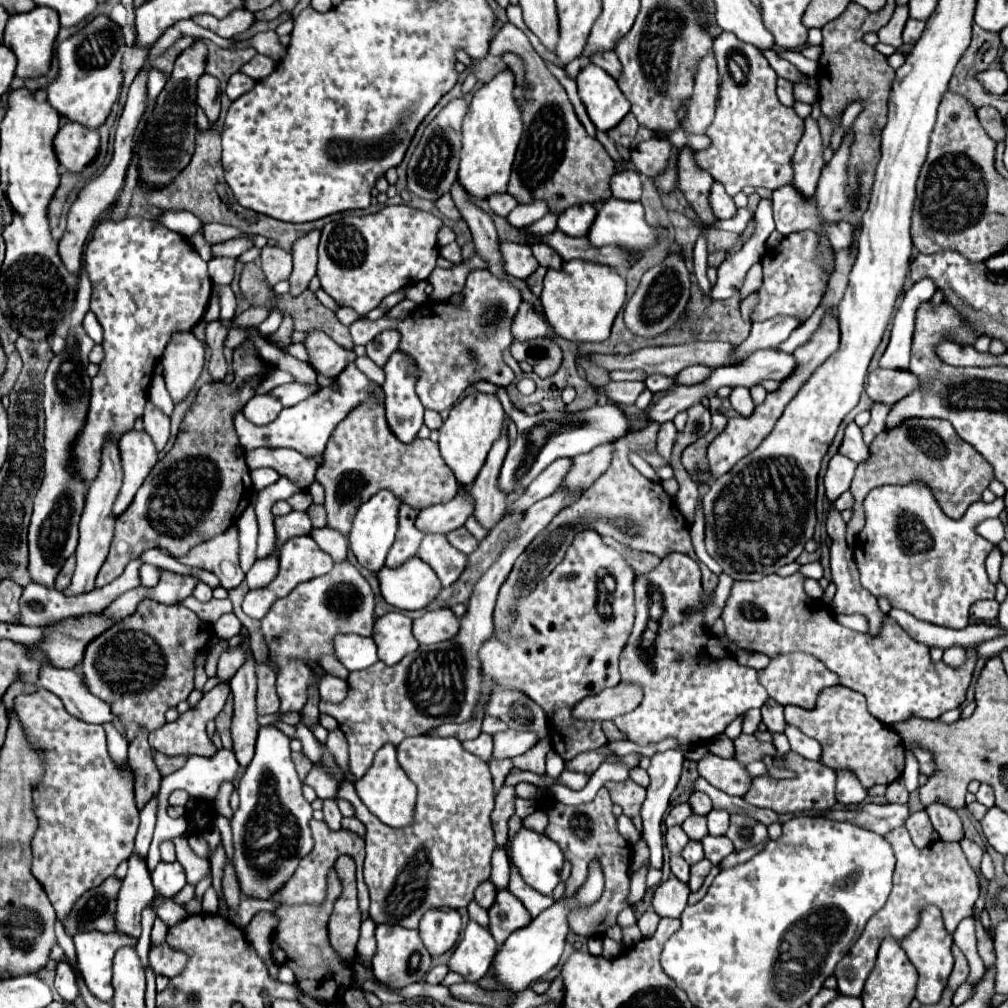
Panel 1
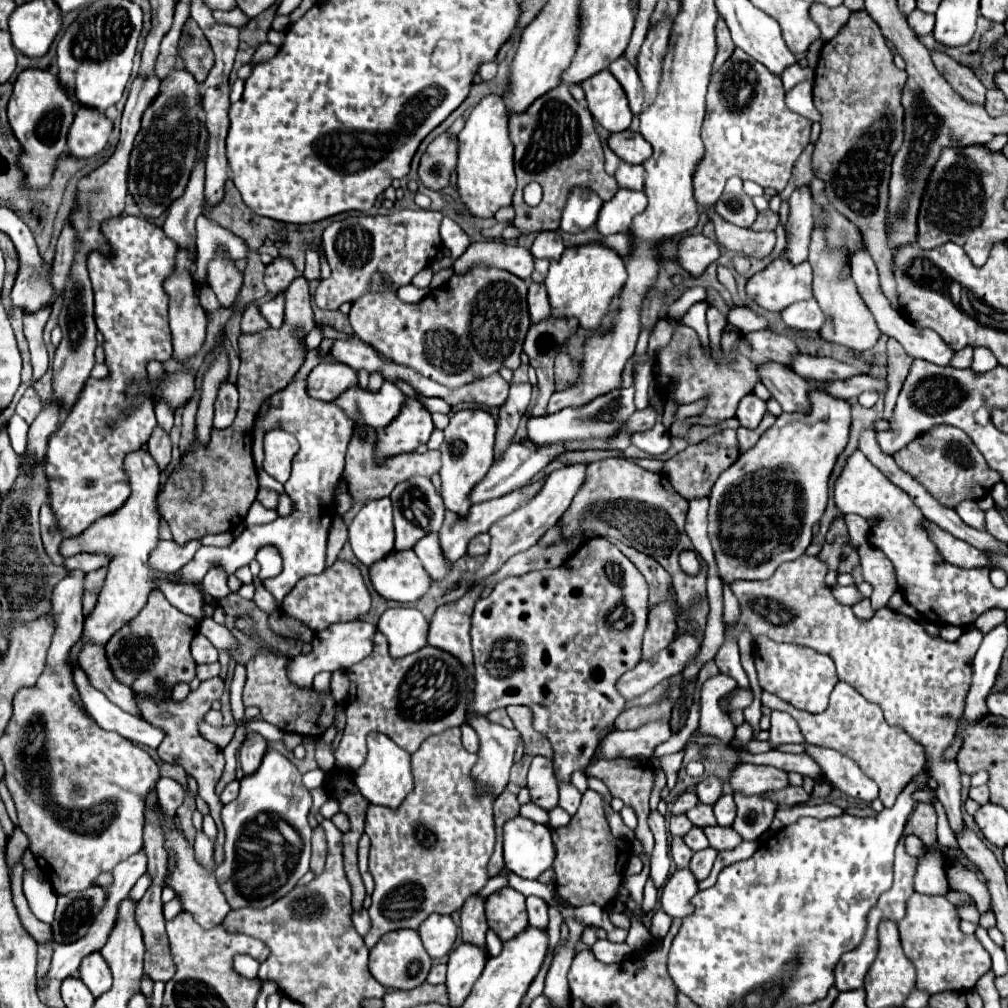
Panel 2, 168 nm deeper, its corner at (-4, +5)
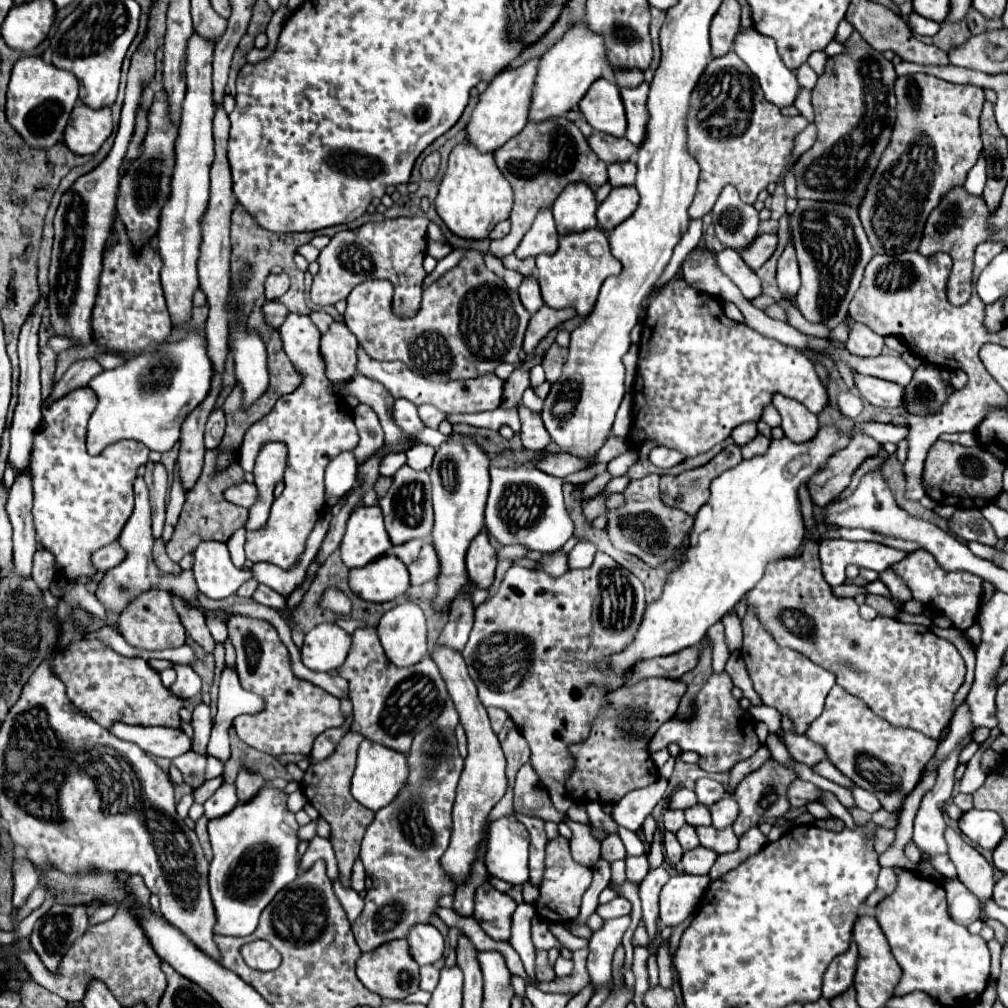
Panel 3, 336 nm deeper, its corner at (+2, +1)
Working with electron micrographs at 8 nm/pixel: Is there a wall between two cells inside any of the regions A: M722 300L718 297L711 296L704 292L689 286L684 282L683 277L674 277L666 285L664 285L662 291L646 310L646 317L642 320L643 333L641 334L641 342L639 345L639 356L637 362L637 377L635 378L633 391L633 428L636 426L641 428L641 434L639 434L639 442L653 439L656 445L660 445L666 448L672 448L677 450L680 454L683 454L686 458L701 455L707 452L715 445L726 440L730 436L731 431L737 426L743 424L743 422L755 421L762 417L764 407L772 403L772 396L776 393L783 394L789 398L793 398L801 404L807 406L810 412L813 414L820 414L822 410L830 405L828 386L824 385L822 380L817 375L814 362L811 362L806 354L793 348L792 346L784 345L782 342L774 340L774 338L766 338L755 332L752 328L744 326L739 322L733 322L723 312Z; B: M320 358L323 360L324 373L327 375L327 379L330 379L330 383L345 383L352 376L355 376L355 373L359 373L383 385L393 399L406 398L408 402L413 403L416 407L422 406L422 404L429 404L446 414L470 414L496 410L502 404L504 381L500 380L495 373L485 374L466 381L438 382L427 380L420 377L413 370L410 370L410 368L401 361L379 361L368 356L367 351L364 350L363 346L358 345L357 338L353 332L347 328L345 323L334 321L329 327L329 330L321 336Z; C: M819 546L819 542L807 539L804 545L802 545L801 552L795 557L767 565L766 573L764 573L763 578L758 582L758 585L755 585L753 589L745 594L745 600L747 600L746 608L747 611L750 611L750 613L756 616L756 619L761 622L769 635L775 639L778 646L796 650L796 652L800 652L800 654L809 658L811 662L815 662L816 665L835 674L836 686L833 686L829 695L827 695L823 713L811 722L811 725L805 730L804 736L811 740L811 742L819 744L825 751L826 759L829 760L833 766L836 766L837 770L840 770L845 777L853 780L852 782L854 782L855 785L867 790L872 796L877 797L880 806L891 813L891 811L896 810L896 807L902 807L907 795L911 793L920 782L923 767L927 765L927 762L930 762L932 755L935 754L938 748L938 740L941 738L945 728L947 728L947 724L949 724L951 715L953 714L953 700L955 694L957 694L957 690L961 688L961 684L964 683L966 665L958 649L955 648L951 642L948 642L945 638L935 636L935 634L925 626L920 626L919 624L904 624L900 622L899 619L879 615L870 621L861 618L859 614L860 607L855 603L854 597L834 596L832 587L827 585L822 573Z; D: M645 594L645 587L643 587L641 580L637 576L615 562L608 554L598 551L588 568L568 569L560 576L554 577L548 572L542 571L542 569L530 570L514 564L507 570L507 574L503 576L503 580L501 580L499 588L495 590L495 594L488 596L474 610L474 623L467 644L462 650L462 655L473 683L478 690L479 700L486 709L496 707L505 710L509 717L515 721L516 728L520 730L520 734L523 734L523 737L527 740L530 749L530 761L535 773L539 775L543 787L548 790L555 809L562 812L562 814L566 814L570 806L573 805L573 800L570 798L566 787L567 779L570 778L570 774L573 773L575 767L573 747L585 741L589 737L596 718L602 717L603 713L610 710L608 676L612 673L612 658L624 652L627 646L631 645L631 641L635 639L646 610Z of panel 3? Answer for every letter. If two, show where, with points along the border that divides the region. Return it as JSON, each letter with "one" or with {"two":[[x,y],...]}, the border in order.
{"A":"one","B":{"two":[[357,344],[355,351],[356,372]]},"C":{"two":[[836,685],[841,685],[858,696],[892,726],[911,728],[937,741]]},"D":"one"}

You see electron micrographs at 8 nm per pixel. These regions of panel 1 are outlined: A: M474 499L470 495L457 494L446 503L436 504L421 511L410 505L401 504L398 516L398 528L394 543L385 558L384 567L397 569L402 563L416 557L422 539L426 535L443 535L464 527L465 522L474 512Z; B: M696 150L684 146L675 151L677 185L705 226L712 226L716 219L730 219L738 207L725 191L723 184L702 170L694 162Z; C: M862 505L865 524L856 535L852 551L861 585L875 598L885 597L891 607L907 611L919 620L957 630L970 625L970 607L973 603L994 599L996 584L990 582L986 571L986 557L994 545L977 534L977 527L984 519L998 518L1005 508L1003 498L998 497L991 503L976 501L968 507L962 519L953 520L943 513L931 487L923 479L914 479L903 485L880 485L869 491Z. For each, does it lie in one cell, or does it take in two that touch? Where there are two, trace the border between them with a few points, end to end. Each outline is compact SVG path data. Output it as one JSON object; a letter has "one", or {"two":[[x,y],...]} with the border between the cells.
{"A":{"two":[[419,511],[413,523],[424,535]]},"B":{"two":[[714,180],[710,186],[707,199],[710,211],[716,218]]},"C":"one"}

